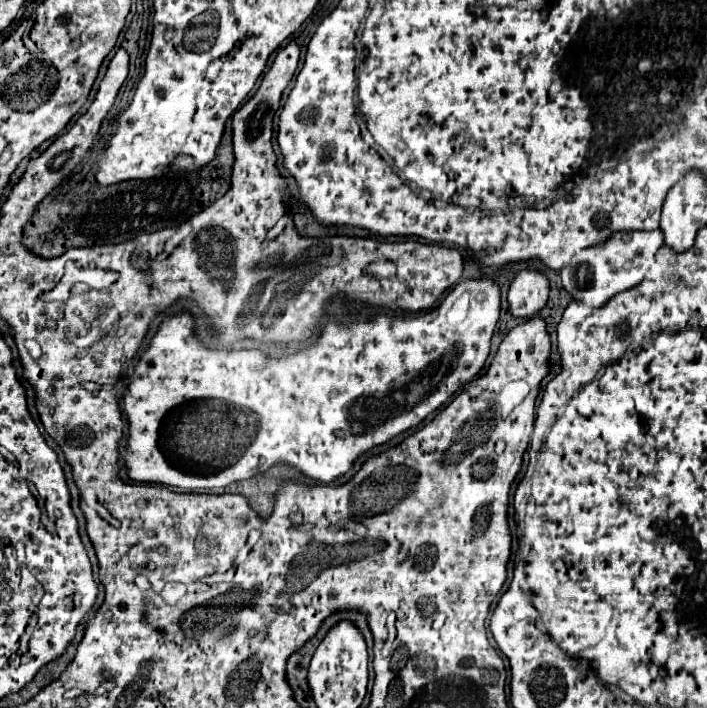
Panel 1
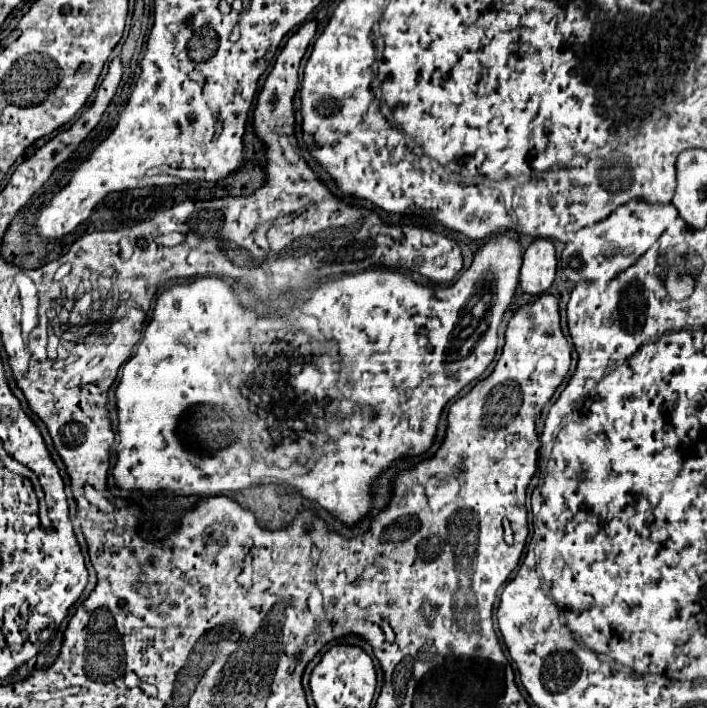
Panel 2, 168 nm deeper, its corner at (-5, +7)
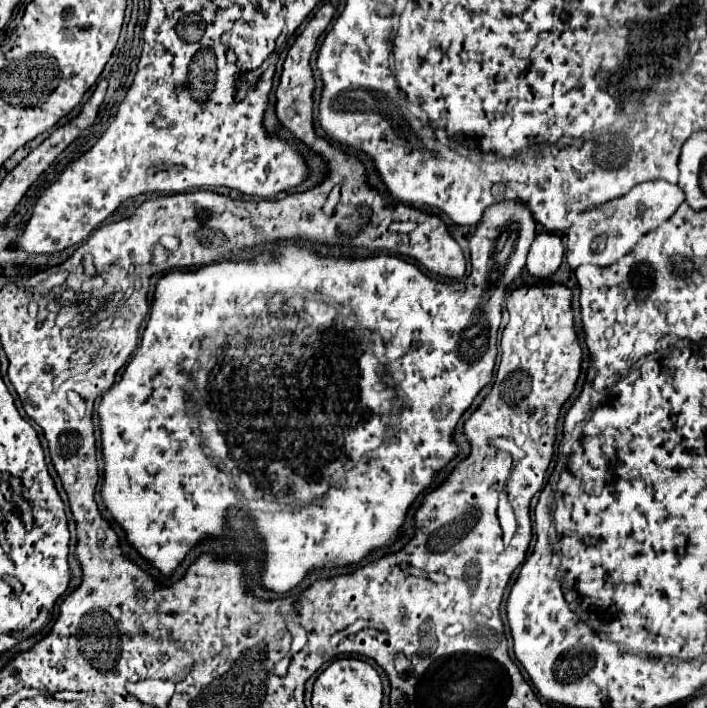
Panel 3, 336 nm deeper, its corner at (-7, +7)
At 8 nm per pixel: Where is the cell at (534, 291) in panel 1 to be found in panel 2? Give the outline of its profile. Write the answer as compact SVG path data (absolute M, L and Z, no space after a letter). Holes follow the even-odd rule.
M539 238L535 240L523 254L523 266L521 266L521 276L519 284L523 292L531 296L541 296L547 292L555 280L557 272L557 258L555 258L555 248L551 240Z

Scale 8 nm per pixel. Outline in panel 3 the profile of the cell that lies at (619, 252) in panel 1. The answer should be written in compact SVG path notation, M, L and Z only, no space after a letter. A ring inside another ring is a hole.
M657 180L657 182L647 182L647 184L637 184L627 196L623 198L615 198L611 202L605 202L603 206L591 206L591 210L583 210L571 224L571 228L567 230L567 262L571 268L577 268L579 264L595 264L595 266L611 266L613 262L617 262L619 256L627 254L633 250L633 246L637 244L637 240L647 234L649 230L657 228L659 224L663 224L675 210L677 206L683 202L683 190L679 190L677 184L665 182L665 180Z

